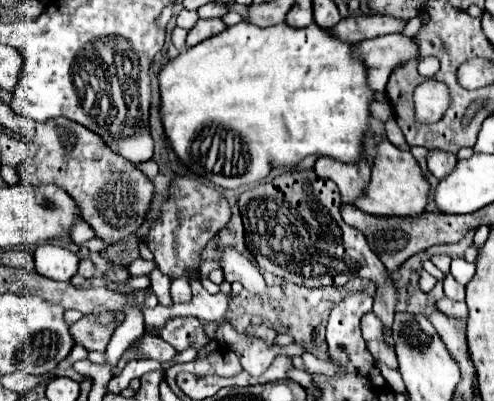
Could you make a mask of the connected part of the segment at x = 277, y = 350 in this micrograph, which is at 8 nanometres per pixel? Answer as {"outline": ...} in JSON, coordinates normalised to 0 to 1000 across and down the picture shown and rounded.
{"outline":[[[460,798],[439,808],[439,828],[435,828],[435,848],[447,863],[468,868],[484,898],[492,923],[500,923],[508,938],[524,943],[540,913],[553,903],[557,888],[565,883],[581,883],[581,888],[609,888],[617,873],[605,858],[581,858],[581,863],[540,863],[540,853],[532,853],[528,843],[516,843],[508,833],[488,833],[480,828]]]}

